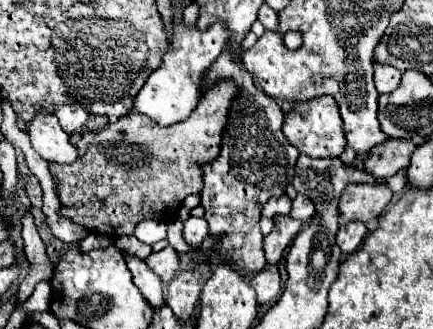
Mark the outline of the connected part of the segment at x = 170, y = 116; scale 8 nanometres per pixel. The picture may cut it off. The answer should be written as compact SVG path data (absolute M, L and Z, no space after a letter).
M216 21L214 25L210 25L204 31L198 29L196 23L174 25L172 43L162 57L162 65L156 71L152 71L152 75L148 77L148 81L136 95L134 111L152 117L162 127L168 127L168 125L188 119L188 115L200 103L200 95L204 93L202 91L204 75L208 73L210 65L218 59L218 55L228 49L230 37L232 37L232 33L228 31L224 21Z

